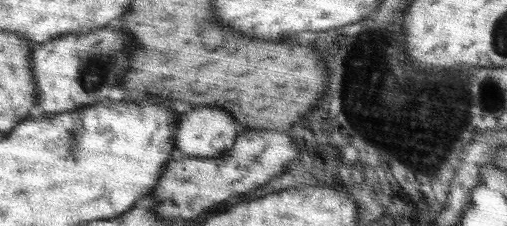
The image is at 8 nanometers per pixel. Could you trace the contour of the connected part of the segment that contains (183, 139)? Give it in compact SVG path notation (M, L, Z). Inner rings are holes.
M201 106L201 108L184 114L184 116L178 116L177 113L174 113L174 120L180 120L180 122L178 122L178 128L174 132L177 150L170 158L172 161L188 157L219 157L222 152L232 148L237 135L240 133L233 114L229 110L217 108L217 106L213 106L213 108Z

